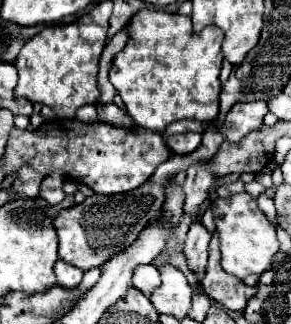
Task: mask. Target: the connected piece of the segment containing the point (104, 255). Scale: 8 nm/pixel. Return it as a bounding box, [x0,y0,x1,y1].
[53,130,223,272]

